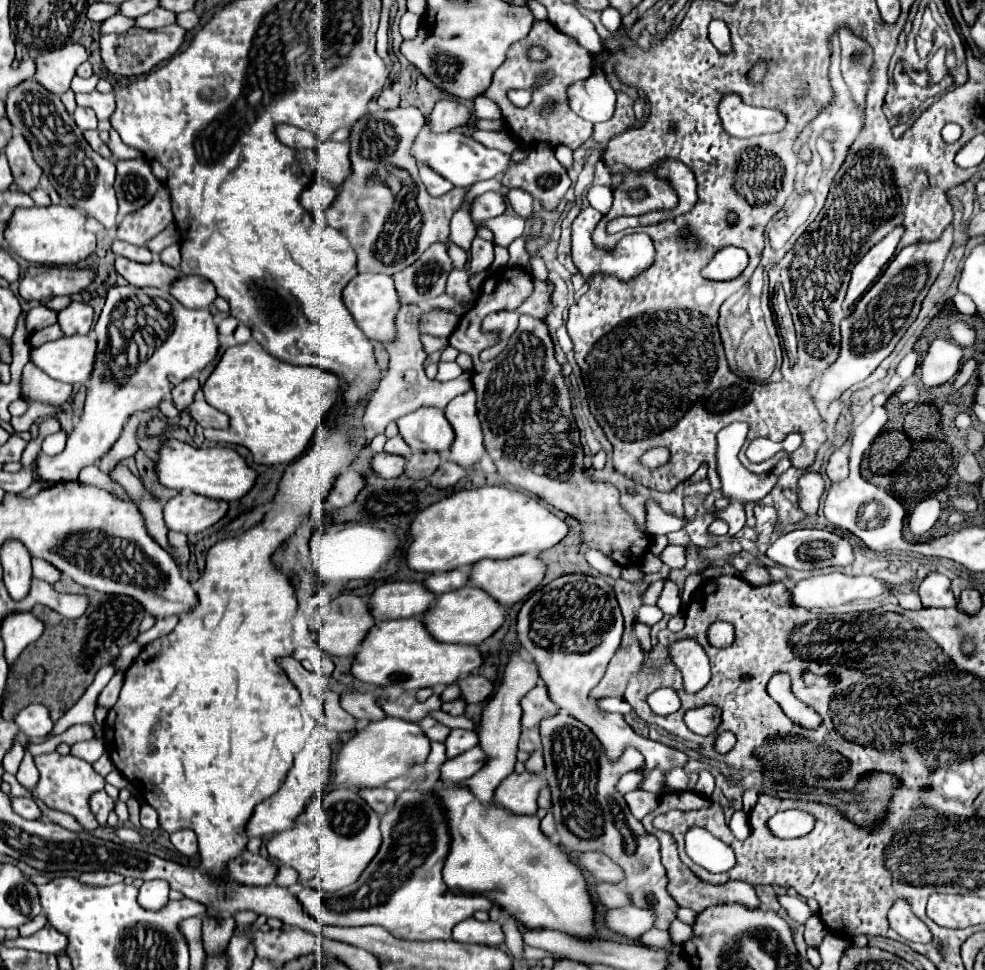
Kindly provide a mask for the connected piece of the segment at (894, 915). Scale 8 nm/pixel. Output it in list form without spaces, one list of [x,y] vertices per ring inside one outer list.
[[[898,898],[894,902],[894,906],[888,912],[888,922],[890,928],[896,930],[902,938],[910,940],[910,942],[930,942],[932,934],[928,930],[928,926],[910,910],[910,906],[906,906],[904,898]]]

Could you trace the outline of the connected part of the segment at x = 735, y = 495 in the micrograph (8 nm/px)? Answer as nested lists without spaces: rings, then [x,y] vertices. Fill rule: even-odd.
[[[732,422],[724,430],[718,432],[718,454],[716,454],[716,458],[718,458],[718,474],[720,474],[721,490],[730,503],[729,507],[716,512],[716,517],[728,522],[730,532],[727,535],[729,537],[734,537],[734,534],[738,534],[742,530],[742,526],[745,525],[745,505],[748,502],[758,502],[764,498],[776,484],[776,476],[772,472],[768,472],[768,474],[752,474],[740,464],[738,452],[742,448],[742,444],[746,442],[748,430],[750,428],[748,428],[746,422]]]

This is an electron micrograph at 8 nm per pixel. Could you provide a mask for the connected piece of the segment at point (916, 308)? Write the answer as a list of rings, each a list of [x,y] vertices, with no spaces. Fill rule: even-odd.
[[[952,226],[944,230],[940,240],[918,242],[902,248],[888,264],[880,280],[860,298],[854,312],[842,320],[840,358],[809,386],[809,392],[812,392],[812,398],[816,400],[822,412],[846,388],[866,380],[880,366],[880,362],[892,354],[894,346],[900,342],[908,326],[916,320],[922,308],[922,300],[926,298],[930,286],[938,278],[950,248],[952,248]]]

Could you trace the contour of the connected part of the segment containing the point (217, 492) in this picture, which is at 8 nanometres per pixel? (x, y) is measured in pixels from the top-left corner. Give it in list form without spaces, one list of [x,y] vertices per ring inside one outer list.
[[[170,440],[164,444],[158,460],[156,472],[164,486],[174,490],[192,490],[208,498],[220,498],[226,502],[236,502],[246,496],[256,484],[256,470],[246,464],[246,460],[234,448],[192,448],[184,442]]]

